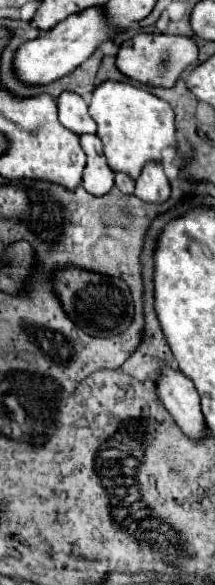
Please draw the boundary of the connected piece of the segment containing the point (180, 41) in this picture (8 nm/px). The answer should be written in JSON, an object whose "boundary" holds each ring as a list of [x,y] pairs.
{"boundary":[[[139,33],[121,45],[117,53],[117,67],[121,73],[143,85],[171,89],[175,87],[185,67],[197,61],[197,57],[199,57],[199,49],[191,37],[167,35],[167,33]]]}

